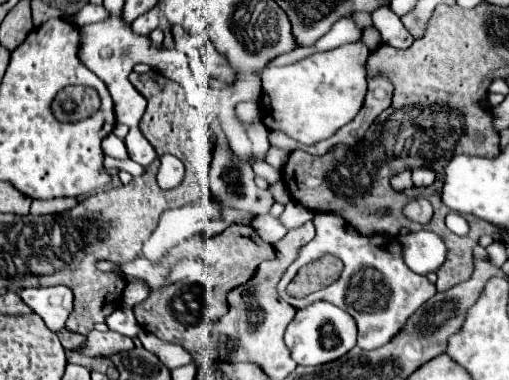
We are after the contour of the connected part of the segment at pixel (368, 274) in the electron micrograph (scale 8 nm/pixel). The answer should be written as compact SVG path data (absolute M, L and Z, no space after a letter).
M317 213L313 217L313 225L317 235L311 243L307 243L293 265L301 267L305 261L315 261L321 255L335 255L343 261L343 271L339 275L339 289L321 289L311 293L309 297L295 298L285 293L285 301L293 307L301 309L311 305L313 301L325 299L347 313L357 321L359 327L359 341L361 349L377 349L389 343L405 325L405 321L427 301L435 295L435 285L425 277L413 273L403 261L403 247L397 237L387 235L353 235L347 231L347 223L339 213Z

